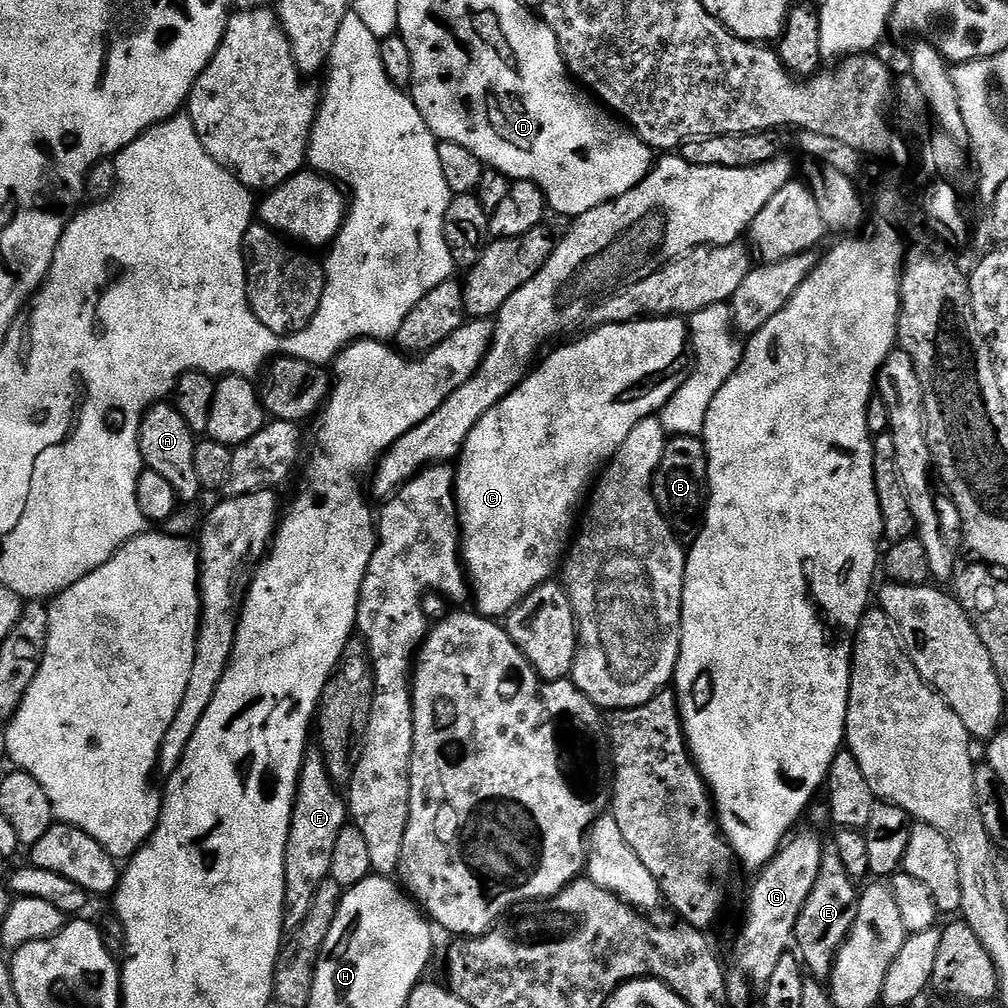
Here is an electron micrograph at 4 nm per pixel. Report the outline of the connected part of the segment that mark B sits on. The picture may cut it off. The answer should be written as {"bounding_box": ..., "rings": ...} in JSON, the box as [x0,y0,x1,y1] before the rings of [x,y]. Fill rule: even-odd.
{"bounding_box":[652,436,708,537],"rings":[[[672,436],[652,477],[652,493],[661,514],[675,526],[677,537],[695,537],[708,503],[708,451],[699,436]]]}

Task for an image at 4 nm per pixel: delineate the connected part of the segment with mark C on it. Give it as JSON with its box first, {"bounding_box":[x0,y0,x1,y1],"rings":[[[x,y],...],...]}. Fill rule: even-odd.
{"bounding_box":[456,316,690,617],"rings":[[[653,316],[625,324],[602,324],[593,329],[589,336],[548,357],[545,355],[539,361],[540,369],[538,364],[535,370],[529,371],[524,381],[470,430],[464,451],[458,457],[456,503],[460,514],[462,559],[479,615],[507,617],[535,588],[549,583],[555,572],[557,575],[590,485],[618,446],[626,442],[626,434],[647,416],[657,415],[685,382],[685,373],[676,369],[676,363],[687,348],[689,351],[690,328],[681,317]]]}

